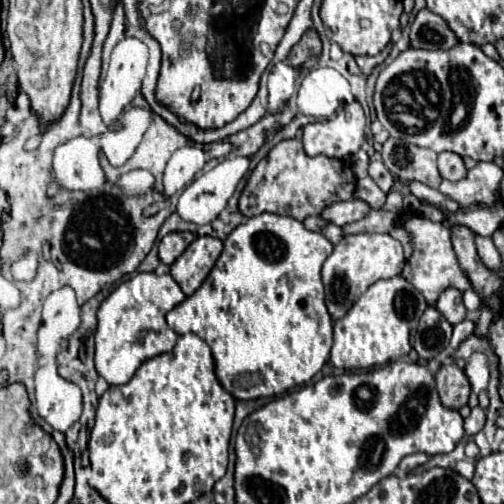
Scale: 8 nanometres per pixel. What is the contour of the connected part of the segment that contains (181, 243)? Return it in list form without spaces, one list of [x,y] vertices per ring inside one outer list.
[[[171,232],[159,242],[159,258],[163,264],[173,264],[183,250],[193,242],[193,232]]]

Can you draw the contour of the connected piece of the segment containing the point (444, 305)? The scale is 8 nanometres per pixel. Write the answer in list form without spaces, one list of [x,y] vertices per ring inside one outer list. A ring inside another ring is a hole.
[[[447,288],[447,290],[439,296],[435,308],[437,308],[451,324],[463,322],[465,314],[467,314],[467,308],[465,308],[465,304],[463,304],[461,292],[459,292],[457,288]]]

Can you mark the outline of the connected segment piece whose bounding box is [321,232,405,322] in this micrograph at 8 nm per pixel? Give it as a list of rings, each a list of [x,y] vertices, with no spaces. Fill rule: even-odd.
[[[351,234],[341,238],[341,242],[333,248],[333,254],[325,260],[321,270],[321,280],[325,286],[325,304],[333,322],[341,320],[357,296],[363,294],[373,282],[381,278],[393,278],[401,272],[405,264],[401,242],[391,238],[389,234]]]

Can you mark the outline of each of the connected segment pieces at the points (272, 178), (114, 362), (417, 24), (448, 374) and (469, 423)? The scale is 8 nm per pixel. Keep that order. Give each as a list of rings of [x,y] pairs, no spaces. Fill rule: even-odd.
[[[297,138],[283,140],[255,166],[241,196],[239,210],[243,216],[257,216],[259,212],[275,212],[303,222],[307,216],[319,214],[325,206],[341,200],[351,200],[355,190],[355,176],[351,166],[329,156],[307,156]]]
[[[139,272],[135,276],[131,276],[129,280],[121,282],[99,306],[99,312],[97,312],[97,332],[95,332],[95,368],[97,368],[97,374],[101,378],[105,378],[111,386],[115,384],[127,384],[135,370],[149,358],[153,356],[159,356],[159,354],[165,354],[165,352],[171,352],[175,342],[177,342],[177,334],[173,330],[169,330],[167,322],[165,322],[165,314],[175,308],[177,304],[181,304],[185,300],[185,294],[183,290],[179,288],[179,284],[169,276],[169,274],[163,274],[163,276],[157,276],[155,272]]]
[[[423,8],[417,12],[411,30],[409,30],[411,48],[425,48],[425,50],[449,50],[459,44],[455,32],[451,32],[447,20],[431,10]]]
[[[455,362],[443,364],[439,368],[439,372],[435,374],[435,378],[437,378],[437,390],[441,396],[441,402],[447,408],[459,410],[467,404],[471,386],[469,386],[469,380],[467,380],[463,368],[459,368]]]
[[[475,406],[471,414],[465,418],[465,434],[477,434],[485,426],[485,410]]]

